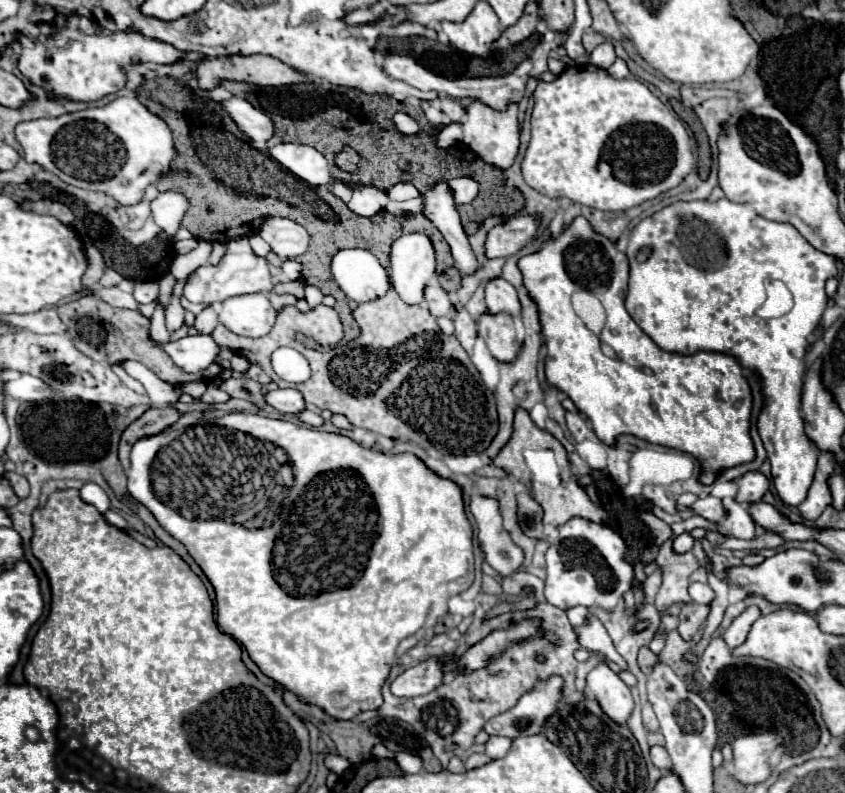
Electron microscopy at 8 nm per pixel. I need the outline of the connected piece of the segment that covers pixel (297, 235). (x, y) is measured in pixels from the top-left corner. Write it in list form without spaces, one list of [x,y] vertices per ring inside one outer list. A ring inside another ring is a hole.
[[[270,217],[264,221],[264,225],[260,227],[260,237],[282,259],[306,253],[310,241],[310,235],[302,225],[294,223],[292,219],[278,219],[278,217]]]

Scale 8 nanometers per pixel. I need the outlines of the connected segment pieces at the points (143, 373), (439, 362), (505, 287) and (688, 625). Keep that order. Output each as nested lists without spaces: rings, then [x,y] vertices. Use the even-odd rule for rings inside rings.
[[[124,361],[122,363],[122,369],[130,377],[138,379],[146,387],[146,393],[148,393],[148,399],[150,399],[150,405],[152,407],[166,407],[166,405],[172,405],[172,403],[178,401],[180,389],[178,387],[170,387],[170,383],[158,379],[150,369],[142,367],[142,363]]]
[[[390,289],[384,297],[356,307],[356,321],[362,335],[352,341],[352,347],[342,349],[338,345],[328,351],[308,349],[296,339],[296,335],[302,333],[302,327],[310,327],[314,313],[328,313],[328,307],[318,305],[308,313],[286,307],[278,315],[272,331],[258,339],[236,335],[224,325],[218,325],[212,331],[212,337],[220,347],[228,347],[250,363],[260,365],[280,387],[298,389],[308,405],[340,413],[354,427],[376,431],[394,441],[412,441],[424,447],[432,457],[448,453],[480,453],[492,443],[498,433],[494,393],[488,387],[482,387],[480,375],[464,347],[454,335],[444,335],[440,331],[426,307],[406,307],[406,303],[398,299],[398,293]],[[282,345],[294,347],[308,357],[312,367],[312,377],[308,381],[300,385],[286,383],[274,373],[270,355]]]
[[[502,277],[488,283],[486,307],[488,307],[488,313],[492,313],[492,315],[502,311],[502,313],[510,313],[512,317],[520,317],[520,313],[522,313],[522,305],[518,301],[516,289]]]
[[[686,603],[682,607],[682,621],[678,625],[678,631],[684,639],[692,639],[692,635],[700,629],[700,625],[706,621],[710,613],[710,605],[696,605],[696,603]]]

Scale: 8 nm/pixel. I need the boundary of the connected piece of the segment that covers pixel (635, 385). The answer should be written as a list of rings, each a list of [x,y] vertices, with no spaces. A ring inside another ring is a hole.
[[[580,217],[580,225],[572,225],[570,229],[564,229],[564,231],[560,233],[558,239],[546,241],[544,247],[542,247],[538,253],[522,257],[522,259],[518,261],[518,267],[522,269],[526,289],[530,291],[532,299],[538,303],[538,309],[540,309],[542,335],[544,335],[544,343],[546,343],[546,349],[548,349],[548,355],[546,355],[546,379],[548,379],[550,385],[554,385],[556,389],[560,389],[562,393],[566,393],[566,395],[574,401],[574,405],[578,407],[578,411],[584,413],[584,415],[590,419],[590,423],[592,423],[592,427],[594,427],[594,433],[596,433],[596,437],[598,437],[602,443],[614,447],[618,435],[634,435],[634,437],[638,437],[638,439],[642,439],[642,441],[656,443],[656,445],[662,445],[662,447],[670,447],[670,449],[678,449],[678,451],[682,451],[682,453],[688,453],[688,455],[692,455],[692,457],[700,463],[698,481],[700,481],[702,485],[712,485],[712,483],[716,481],[716,477],[718,477],[722,471],[730,469],[730,467],[736,467],[736,465],[754,461],[756,449],[754,449],[754,443],[752,443],[752,437],[750,437],[752,391],[750,391],[750,385],[748,385],[746,377],[742,375],[742,365],[738,363],[736,357],[724,355],[724,353],[704,353],[704,351],[700,351],[700,353],[694,353],[694,355],[676,355],[676,353],[662,351],[662,349],[660,349],[660,347],[658,347],[658,345],[656,345],[636,323],[634,323],[634,319],[628,315],[628,311],[626,311],[626,307],[624,307],[624,299],[626,299],[626,281],[628,281],[628,263],[626,263],[626,255],[620,253],[620,251],[616,249],[616,243],[612,243],[610,239],[606,239],[606,237],[594,233],[592,227],[590,227],[590,223],[588,223],[584,217]],[[578,287],[588,289],[588,291],[594,291],[594,295],[604,303],[604,309],[606,309],[606,313],[608,313],[608,321],[606,321],[606,327],[604,327],[604,331],[602,331],[600,337],[596,337],[592,331],[588,331],[586,325],[582,323],[582,319],[580,319],[580,317],[574,313],[574,309],[572,309],[570,295],[572,295],[574,291],[578,291]],[[600,341],[604,341],[606,345],[610,345],[610,347],[614,349],[616,359],[610,359],[610,357],[606,357],[606,355],[602,353]]]

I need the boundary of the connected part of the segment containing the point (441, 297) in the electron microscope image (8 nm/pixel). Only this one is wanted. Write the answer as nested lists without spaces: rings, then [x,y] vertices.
[[[432,285],[432,287],[426,287],[424,291],[424,299],[428,303],[428,309],[434,317],[444,317],[450,313],[450,299],[448,299],[448,293],[440,287],[440,285]]]

